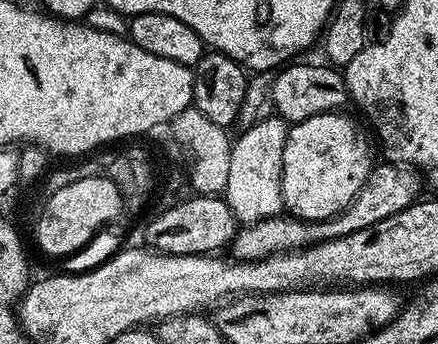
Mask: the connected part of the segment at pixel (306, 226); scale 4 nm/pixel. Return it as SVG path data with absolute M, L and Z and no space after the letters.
M373 164L370 175L366 183L362 183L358 195L354 195L352 202L332 217L321 221L304 221L300 217L281 215L245 224L230 242L231 256L238 261L260 261L263 257L273 257L275 253L293 253L296 249L305 249L311 245L326 243L330 239L354 235L354 231L374 227L382 219L410 207L421 196L421 174L406 165L383 164Z

